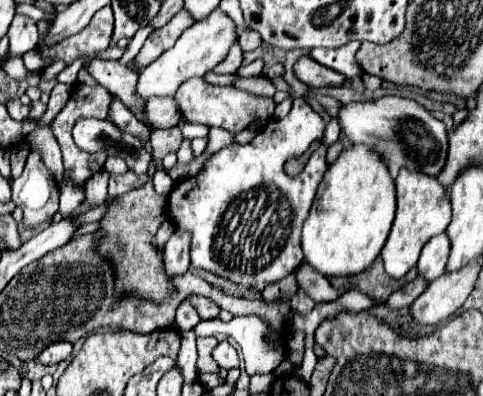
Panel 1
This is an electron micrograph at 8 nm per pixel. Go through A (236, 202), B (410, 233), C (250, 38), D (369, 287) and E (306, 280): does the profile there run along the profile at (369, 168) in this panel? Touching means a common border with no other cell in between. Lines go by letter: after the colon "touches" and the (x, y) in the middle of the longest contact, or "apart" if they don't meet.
A: touches (308, 215)
B: touches (393, 218)
C: apart
D: touches (368, 267)
E: touches (315, 270)

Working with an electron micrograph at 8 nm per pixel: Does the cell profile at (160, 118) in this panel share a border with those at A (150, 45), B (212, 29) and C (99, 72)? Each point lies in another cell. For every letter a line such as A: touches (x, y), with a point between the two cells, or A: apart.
A: apart
B: touches (159, 97)
C: touches (143, 112)

